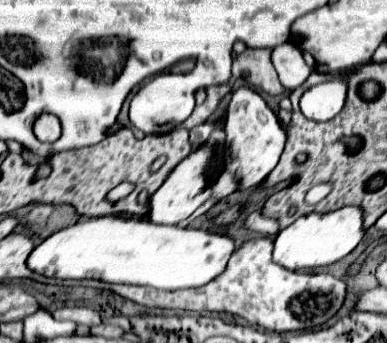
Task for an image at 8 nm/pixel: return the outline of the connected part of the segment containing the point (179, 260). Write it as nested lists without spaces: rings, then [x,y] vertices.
[[[95,217],[47,237],[31,251],[27,267],[35,273],[59,279],[99,279],[175,291],[203,287],[213,281],[225,271],[233,251],[235,241],[219,233],[123,217]]]

